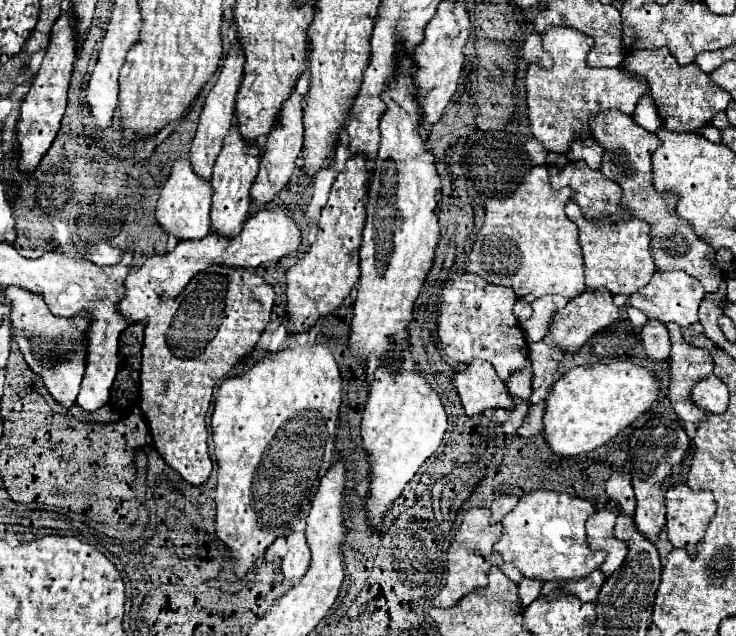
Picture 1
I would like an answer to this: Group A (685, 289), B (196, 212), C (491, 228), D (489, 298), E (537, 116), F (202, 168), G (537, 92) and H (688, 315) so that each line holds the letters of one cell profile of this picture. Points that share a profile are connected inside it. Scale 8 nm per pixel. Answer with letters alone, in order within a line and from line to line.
A H
B
C
D
E G
F

